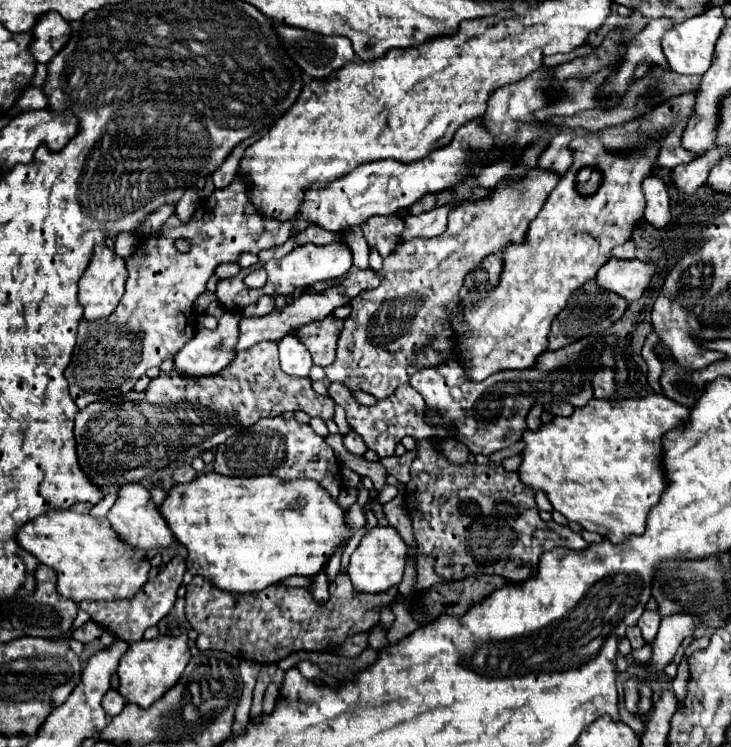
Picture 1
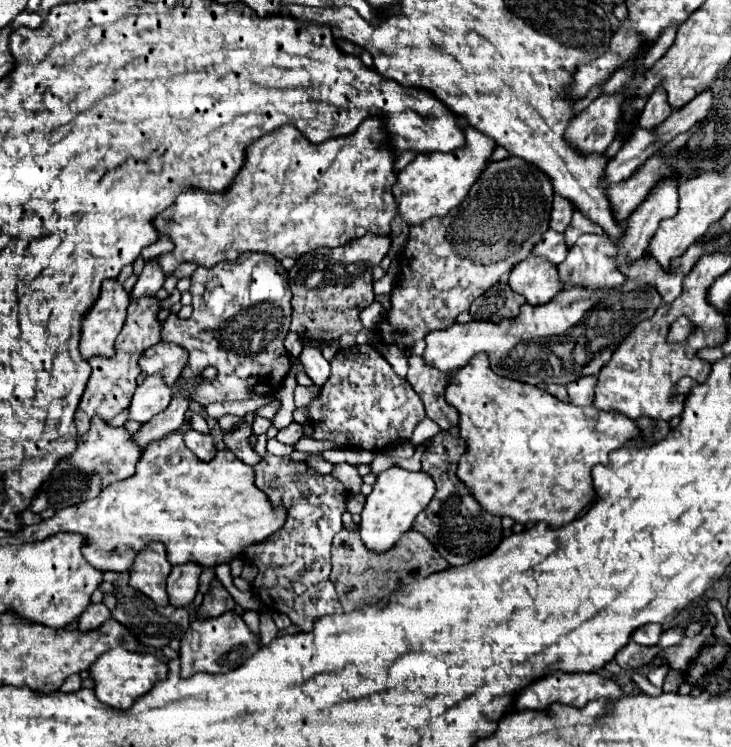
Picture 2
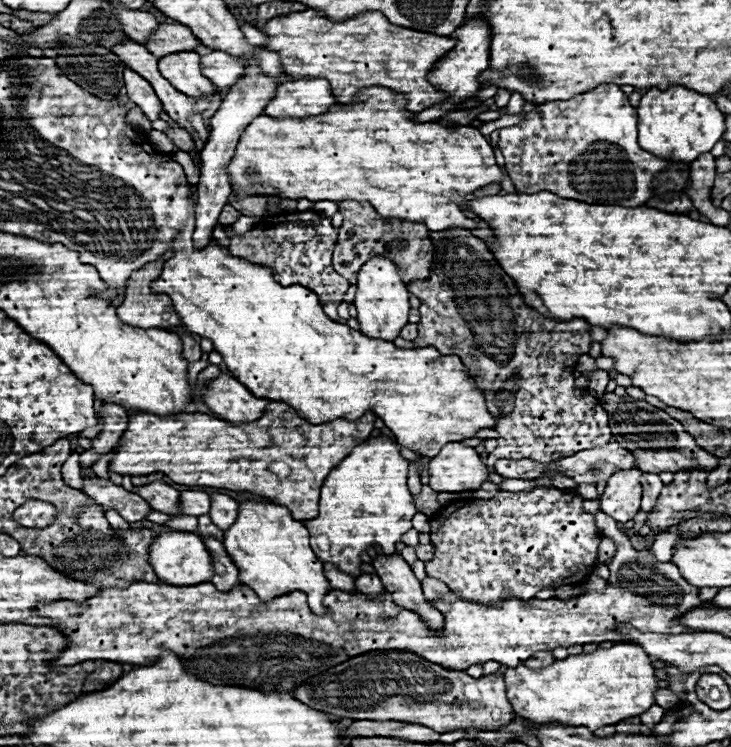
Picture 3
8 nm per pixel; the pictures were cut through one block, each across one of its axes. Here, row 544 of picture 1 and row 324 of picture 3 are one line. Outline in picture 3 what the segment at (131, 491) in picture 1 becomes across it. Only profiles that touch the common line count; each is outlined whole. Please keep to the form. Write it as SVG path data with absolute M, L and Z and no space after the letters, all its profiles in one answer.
M166 252L162 258L154 260L154 262L148 262L144 264L144 268L138 268L136 272L132 272L132 276L128 278L128 284L126 284L126 298L124 302L118 306L118 318L124 322L124 324L132 324L132 326L138 326L138 328L164 328L164 326L182 326L182 320L178 318L178 314L174 312L172 308L172 300L170 296L166 294L154 294L150 290L150 284L152 280L156 280L162 272L162 266L164 262L172 256L172 252Z

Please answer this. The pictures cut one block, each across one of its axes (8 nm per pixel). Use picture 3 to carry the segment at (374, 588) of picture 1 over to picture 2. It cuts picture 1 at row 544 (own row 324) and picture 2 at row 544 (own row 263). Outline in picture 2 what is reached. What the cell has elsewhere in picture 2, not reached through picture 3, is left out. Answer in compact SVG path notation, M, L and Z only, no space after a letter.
M398 466L380 472L372 486L372 494L366 498L362 510L360 536L364 538L364 544L368 544L368 548L372 548L374 552L384 552L384 548L392 548L392 544L396 544L402 532L412 528L414 518L428 506L428 500L432 500L432 496L434 480L428 472L412 472Z

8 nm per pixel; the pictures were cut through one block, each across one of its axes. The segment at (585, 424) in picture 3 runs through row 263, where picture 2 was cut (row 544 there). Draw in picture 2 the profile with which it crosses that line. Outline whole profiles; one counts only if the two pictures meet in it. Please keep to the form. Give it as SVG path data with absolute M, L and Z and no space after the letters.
M444 430L426 442L426 450L422 452L422 470L434 478L436 494L414 520L414 528L418 532L424 532L424 536L432 540L440 556L444 556L444 560L450 566L460 566L470 560L482 558L488 552L492 552L496 544L500 544L502 540L500 518L480 512L476 500L468 496L468 488L464 488L464 484L456 480L456 464L462 452L464 452L464 440Z

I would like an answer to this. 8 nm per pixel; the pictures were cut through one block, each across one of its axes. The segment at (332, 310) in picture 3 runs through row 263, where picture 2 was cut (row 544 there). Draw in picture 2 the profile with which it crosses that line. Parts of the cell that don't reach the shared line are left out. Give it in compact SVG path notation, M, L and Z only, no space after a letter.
M264 452L262 462L254 470L256 486L266 492L272 506L284 506L288 516L276 534L264 542L250 544L244 552L244 558L258 568L252 590L268 610L288 614L292 624L304 632L316 618L340 612L340 602L330 582L330 544L344 526L342 512L346 510L348 492L332 474L312 472L304 464L284 456Z

